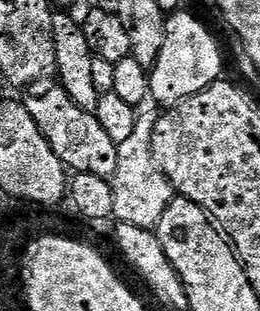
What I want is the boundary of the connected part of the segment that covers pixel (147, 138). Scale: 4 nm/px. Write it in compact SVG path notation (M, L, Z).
M157 109L145 110L137 113L135 128L130 137L118 145L118 170L111 181L113 217L119 222L153 229L160 223L162 214L173 200L174 189L169 181L159 173L153 158L153 132L160 112Z

